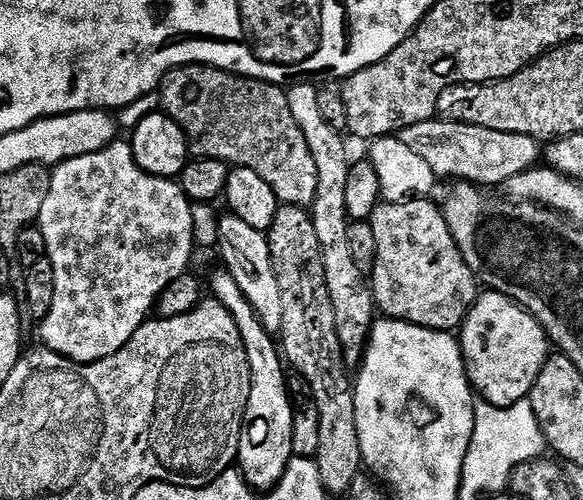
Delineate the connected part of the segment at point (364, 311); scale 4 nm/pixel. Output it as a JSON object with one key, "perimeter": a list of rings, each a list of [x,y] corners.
{"perimeter":[[[315,82],[293,83],[287,88],[287,93],[290,113],[294,113],[294,121],[298,121],[302,137],[306,137],[306,145],[310,145],[314,165],[318,165],[318,193],[312,202],[310,214],[314,221],[314,233],[318,233],[318,245],[322,249],[326,283],[334,305],[336,328],[344,350],[344,361],[349,368],[356,369],[363,360],[378,308],[376,300],[372,297],[372,288],[366,273],[358,265],[358,261],[354,261],[348,240],[350,222],[346,209],[346,181],[350,166],[348,147],[344,144],[345,136],[334,130],[330,121],[326,121],[326,117],[322,117],[322,108],[318,105],[318,87]]]}

